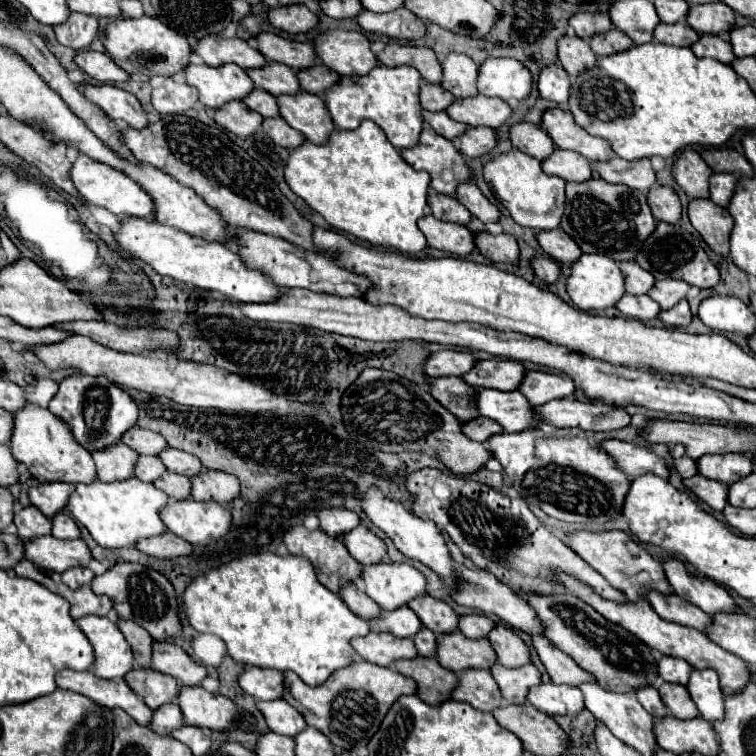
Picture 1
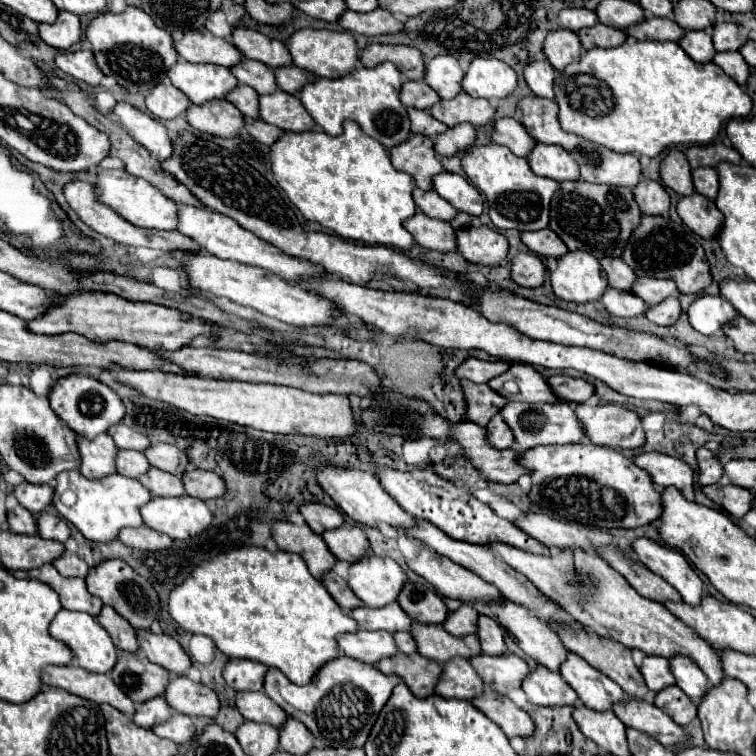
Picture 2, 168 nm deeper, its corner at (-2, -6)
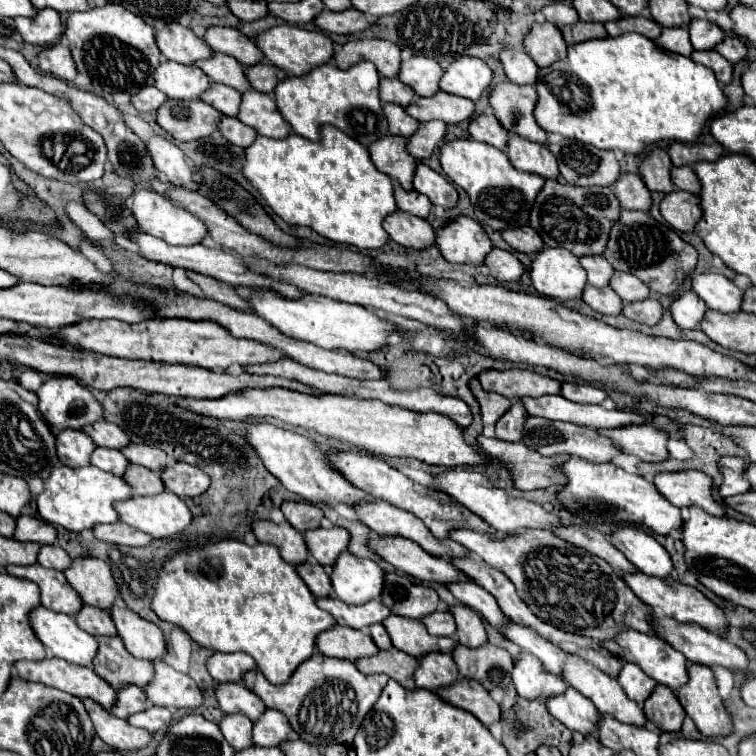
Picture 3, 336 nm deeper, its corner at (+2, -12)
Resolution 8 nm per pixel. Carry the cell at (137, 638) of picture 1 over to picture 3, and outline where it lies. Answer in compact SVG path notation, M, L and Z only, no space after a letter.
M82 604L80 612L76 614L76 622L92 636L116 636L116 626L106 610Z

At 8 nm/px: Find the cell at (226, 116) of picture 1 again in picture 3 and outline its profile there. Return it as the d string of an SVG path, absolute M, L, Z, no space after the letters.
M166 100L156 110L156 122L180 142L210 136L218 128L220 116L216 108L202 100Z

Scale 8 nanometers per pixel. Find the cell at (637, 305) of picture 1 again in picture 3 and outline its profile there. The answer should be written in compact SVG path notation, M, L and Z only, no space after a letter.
M586 284L584 292L582 292L582 300L594 308L596 312L602 314L610 314L610 316L618 316L622 314L622 300L620 296L616 296L616 292L608 286L608 288L596 288Z

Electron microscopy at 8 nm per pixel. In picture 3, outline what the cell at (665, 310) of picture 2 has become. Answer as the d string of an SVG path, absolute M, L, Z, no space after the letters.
M646 298L646 300L640 300L640 302L624 304L622 314L626 318L630 318L630 320L636 320L636 322L642 322L642 324L650 324L652 326L652 324L658 324L660 322L662 306L654 298Z

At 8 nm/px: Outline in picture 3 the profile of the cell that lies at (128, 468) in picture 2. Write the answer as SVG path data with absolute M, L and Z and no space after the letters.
M96 448L96 452L92 452L92 460L90 464L94 464L100 470L112 472L116 476L122 476L128 468L128 460L122 456L120 450L112 450L112 448Z

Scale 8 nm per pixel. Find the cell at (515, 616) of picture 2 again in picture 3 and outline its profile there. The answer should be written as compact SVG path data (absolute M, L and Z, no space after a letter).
M468 580L468 582L460 582L460 584L446 584L446 588L456 596L456 600L460 600L468 608L472 608L480 616L484 616L496 630L506 626L506 618L500 612L500 606L496 604L494 596L484 592L484 588L480 588L476 582Z

